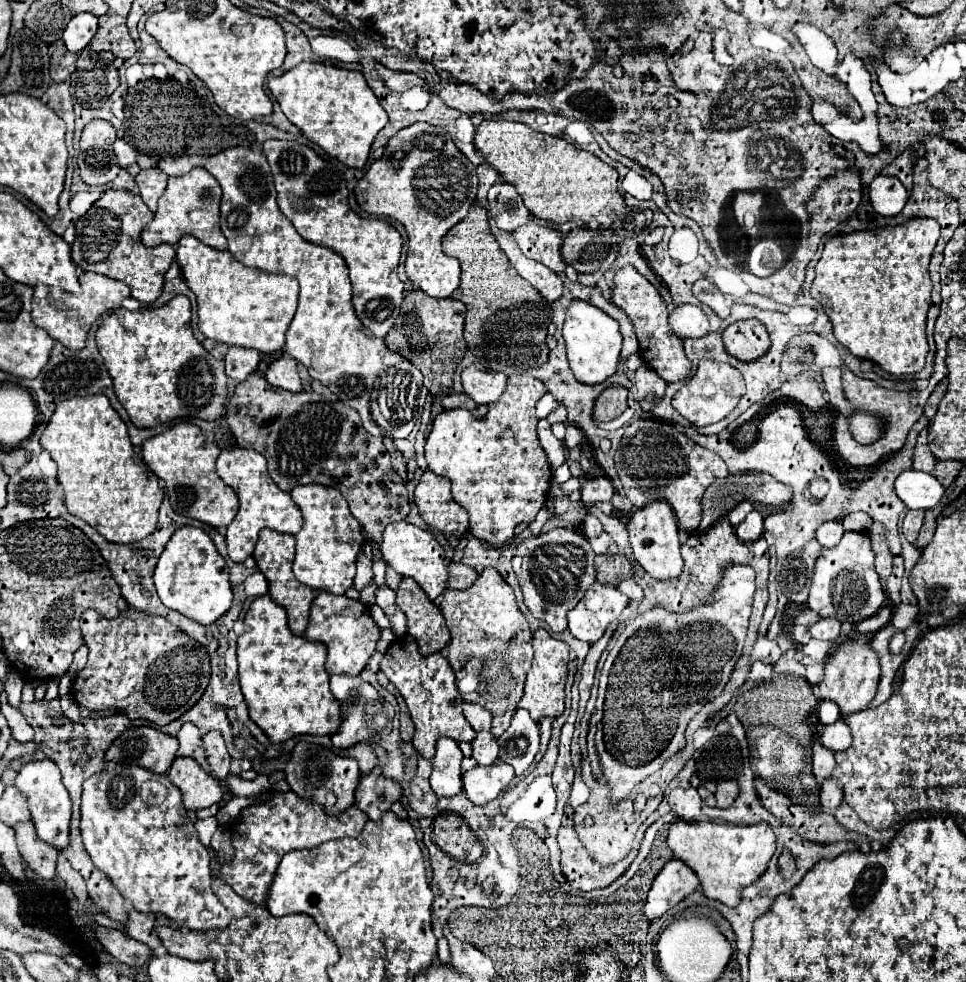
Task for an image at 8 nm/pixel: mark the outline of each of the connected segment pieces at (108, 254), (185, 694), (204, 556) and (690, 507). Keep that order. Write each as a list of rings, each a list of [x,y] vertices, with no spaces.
[[[108,189],[102,197],[82,215],[76,223],[76,239],[72,243],[72,259],[84,269],[102,273],[106,277],[124,281],[132,297],[140,303],[152,303],[160,297],[164,287],[164,273],[168,271],[176,251],[174,247],[146,247],[140,241],[140,233],[154,213],[142,203],[140,195],[126,189]]]
[[[128,607],[116,619],[106,619],[88,609],[80,617],[80,629],[90,655],[86,667],[74,677],[72,695],[86,709],[118,709],[128,717],[142,717],[164,727],[188,711],[208,685],[206,649],[162,617]]]
[[[186,525],[174,531],[154,569],[154,585],[160,595],[160,601],[166,607],[180,611],[182,615],[202,625],[214,623],[232,605],[228,565],[224,557],[216,551],[214,541],[202,529],[196,527]]]
[[[638,419],[626,427],[616,451],[616,471],[626,497],[636,509],[646,507],[652,501],[666,501],[672,505],[678,523],[686,533],[694,533],[700,525],[700,501],[706,487],[728,475],[726,463],[716,453],[696,445],[690,437],[662,419]]]

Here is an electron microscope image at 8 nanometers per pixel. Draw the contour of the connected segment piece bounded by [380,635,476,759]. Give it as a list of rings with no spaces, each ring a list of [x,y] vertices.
[[[402,635],[402,637],[396,637],[394,643],[384,653],[380,671],[394,683],[394,687],[400,691],[400,695],[404,697],[404,701],[408,705],[408,711],[416,725],[412,745],[416,747],[416,751],[422,757],[426,757],[426,759],[434,757],[436,741],[440,737],[450,737],[458,743],[474,741],[476,733],[470,727],[470,723],[464,719],[464,713],[462,713],[464,701],[456,689],[454,669],[450,667],[448,659],[444,659],[440,653],[432,653],[432,655],[424,657],[418,653],[418,645],[416,645],[414,637]]]

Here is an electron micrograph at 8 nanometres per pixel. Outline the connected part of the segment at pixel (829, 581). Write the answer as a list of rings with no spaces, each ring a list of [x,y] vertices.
[[[844,533],[842,541],[836,547],[822,549],[808,595],[808,607],[820,617],[834,617],[840,623],[860,623],[866,617],[872,617],[884,603],[884,589],[880,577],[874,569],[874,553],[870,547],[868,533]]]

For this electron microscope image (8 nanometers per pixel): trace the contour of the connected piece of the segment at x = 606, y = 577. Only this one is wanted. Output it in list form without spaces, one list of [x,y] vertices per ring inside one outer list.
[[[596,555],[596,575],[602,585],[618,587],[620,581],[632,577],[632,563],[624,555]]]

